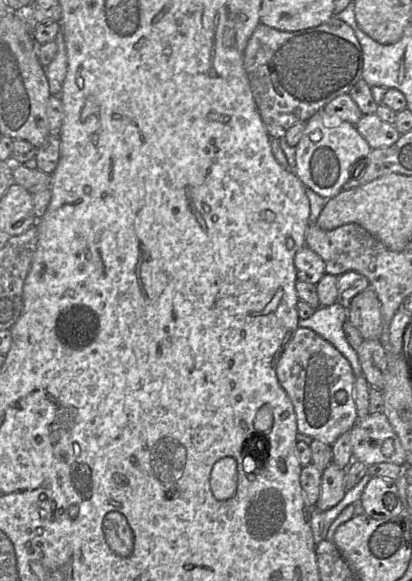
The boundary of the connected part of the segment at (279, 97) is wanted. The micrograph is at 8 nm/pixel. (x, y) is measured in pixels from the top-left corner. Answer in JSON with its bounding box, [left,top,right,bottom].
[244,16,363,138]

